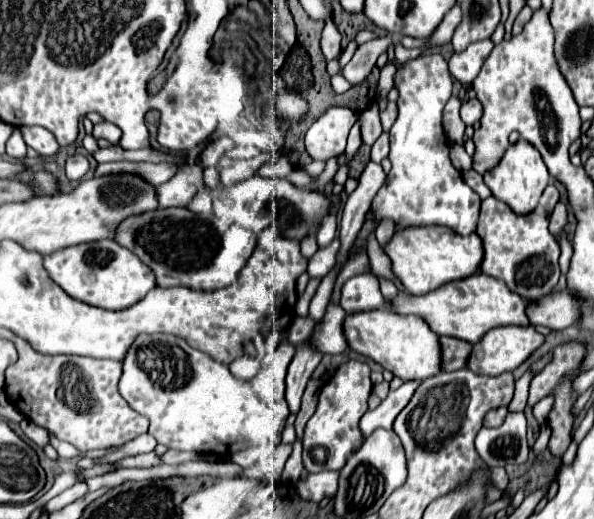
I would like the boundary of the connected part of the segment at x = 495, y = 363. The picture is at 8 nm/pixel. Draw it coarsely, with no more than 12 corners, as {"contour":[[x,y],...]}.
{"contour":[[533,327],[487,331],[467,359],[477,375],[513,371],[543,343]]}

